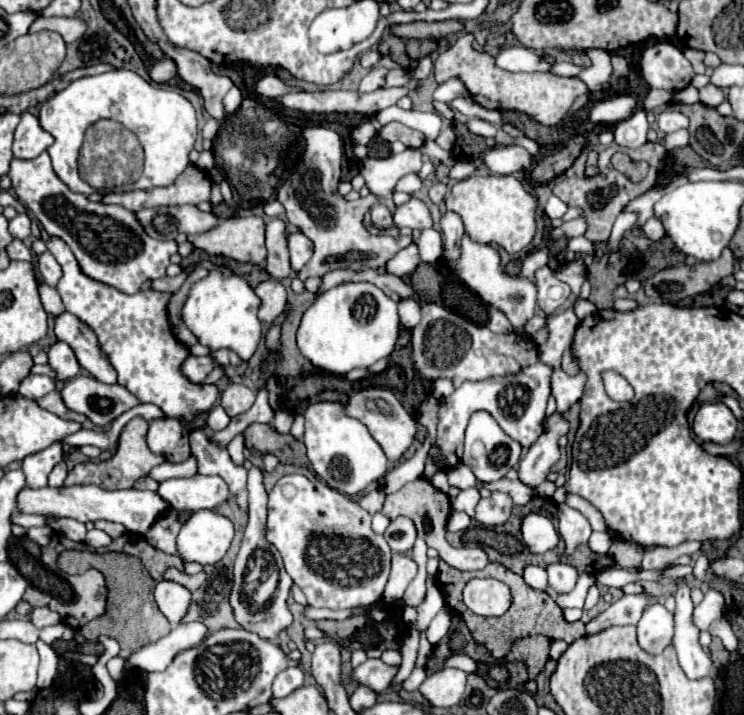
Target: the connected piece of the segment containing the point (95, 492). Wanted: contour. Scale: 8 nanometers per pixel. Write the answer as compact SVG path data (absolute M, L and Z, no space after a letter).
M71 486L71 488L41 488L31 490L23 488L19 492L17 508L25 514L51 514L59 518L75 518L79 522L95 522L95 520L109 520L123 524L129 532L145 536L149 528L171 508L167 500L163 500L157 492L147 490L103 490L99 486Z

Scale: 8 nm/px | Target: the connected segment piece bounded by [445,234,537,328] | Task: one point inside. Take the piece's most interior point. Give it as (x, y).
(479, 267)

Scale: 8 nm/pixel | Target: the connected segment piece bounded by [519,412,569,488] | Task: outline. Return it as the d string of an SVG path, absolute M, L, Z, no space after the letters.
M553 414L547 420L547 432L539 436L539 440L525 452L519 464L519 480L529 486L537 488L541 482L547 480L551 466L559 460L559 436L567 434L569 424L561 414Z

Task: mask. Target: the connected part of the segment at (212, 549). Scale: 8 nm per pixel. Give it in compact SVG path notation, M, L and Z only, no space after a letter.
M197 510L177 534L177 554L183 562L217 564L229 550L233 524L215 510Z

